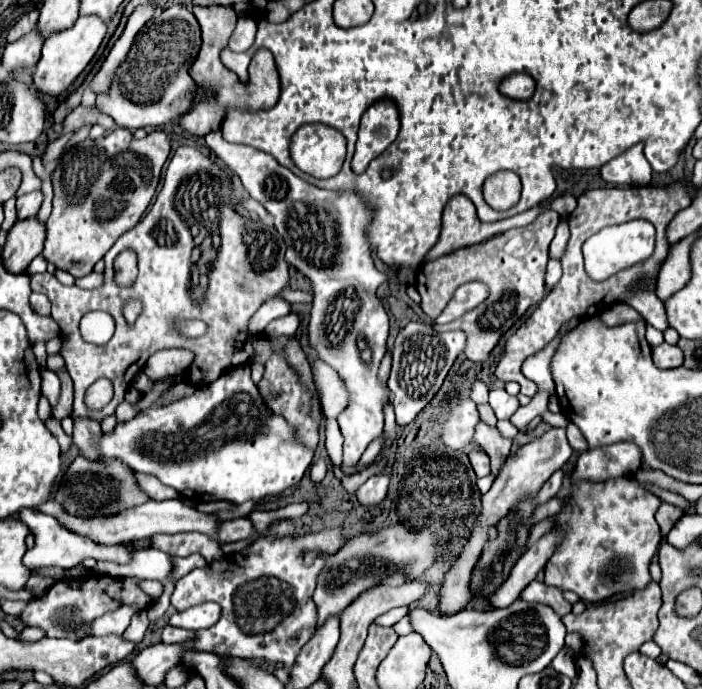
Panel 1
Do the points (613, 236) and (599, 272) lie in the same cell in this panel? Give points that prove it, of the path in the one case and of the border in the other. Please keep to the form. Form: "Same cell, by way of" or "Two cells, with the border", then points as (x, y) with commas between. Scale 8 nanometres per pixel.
Same cell, by way of (609, 254)

